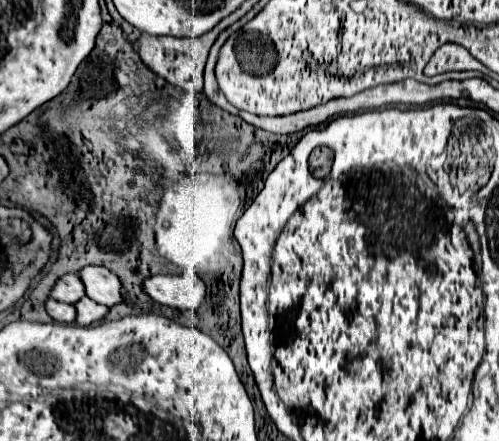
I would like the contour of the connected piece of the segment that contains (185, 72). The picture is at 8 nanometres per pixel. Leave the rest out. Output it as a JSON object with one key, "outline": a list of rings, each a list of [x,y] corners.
{"outline":[[[219,26],[217,30],[197,38],[197,40],[189,40],[189,38],[153,38],[153,36],[141,36],[139,44],[137,44],[137,52],[141,56],[141,60],[159,76],[163,76],[167,82],[171,82],[173,86],[179,86],[183,90],[191,90],[195,94],[203,92],[203,68],[207,64],[207,56],[209,50],[213,46],[213,42],[217,40],[217,36],[223,32],[223,28]]]}

